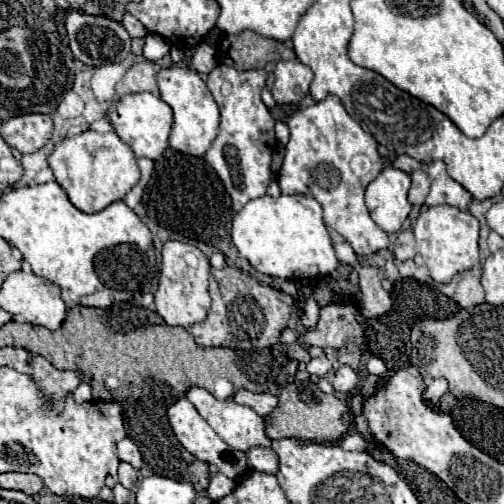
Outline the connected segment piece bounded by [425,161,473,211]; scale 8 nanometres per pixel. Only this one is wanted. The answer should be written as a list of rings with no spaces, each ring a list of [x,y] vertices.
[[[431,161],[425,165],[425,173],[431,181],[431,191],[427,195],[425,205],[453,205],[461,211],[467,211],[471,203],[471,195],[467,189],[463,189],[457,181],[453,181],[447,173],[447,167],[443,161]]]

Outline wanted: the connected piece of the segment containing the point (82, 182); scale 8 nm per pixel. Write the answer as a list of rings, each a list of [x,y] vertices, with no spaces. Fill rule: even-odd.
[[[87,129],[74,137],[66,137],[59,145],[55,145],[53,153],[47,157],[47,163],[53,169],[55,181],[67,193],[69,201],[83,213],[99,213],[107,205],[123,201],[139,181],[137,157],[117,137],[115,131],[97,133]]]

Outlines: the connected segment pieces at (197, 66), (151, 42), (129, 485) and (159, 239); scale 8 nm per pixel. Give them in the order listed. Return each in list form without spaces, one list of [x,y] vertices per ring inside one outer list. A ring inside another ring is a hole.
[[[201,43],[195,47],[195,53],[193,53],[193,59],[191,59],[191,67],[201,73],[201,75],[207,75],[213,67],[217,65],[217,53],[211,45],[207,43]]]
[[[149,33],[145,37],[145,47],[143,47],[143,57],[149,61],[159,61],[161,57],[165,57],[169,53],[169,43],[155,33]]]
[[[119,463],[119,483],[125,489],[133,489],[135,483],[137,483],[137,479],[139,479],[137,469],[133,469],[129,463]]]
[[[165,149],[161,159],[155,161],[153,177],[143,195],[143,207],[149,219],[147,227],[155,237],[157,253],[159,245],[169,239],[203,241],[219,249],[227,257],[227,263],[233,265],[239,259],[239,253],[231,243],[231,197],[227,195],[213,167],[203,157],[191,157],[175,149]]]

